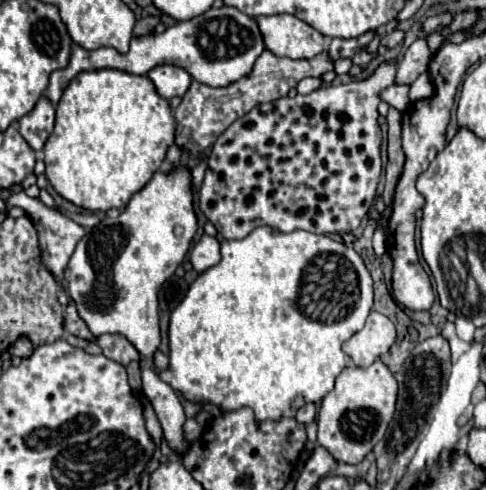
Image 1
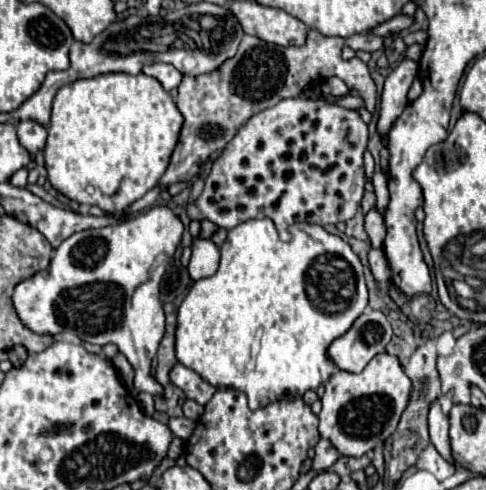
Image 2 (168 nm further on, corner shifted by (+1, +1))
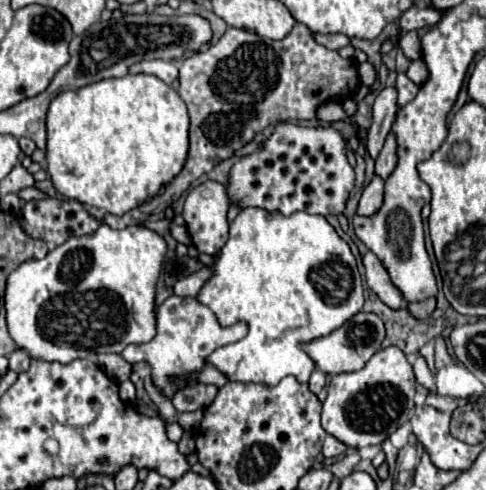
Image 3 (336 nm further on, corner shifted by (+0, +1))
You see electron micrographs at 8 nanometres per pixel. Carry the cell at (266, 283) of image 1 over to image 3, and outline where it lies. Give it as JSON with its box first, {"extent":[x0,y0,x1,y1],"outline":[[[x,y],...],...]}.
{"extent":[196,207,364,387],"outline":[[[248,207],[242,209],[232,221],[230,237],[218,255],[210,279],[204,283],[196,299],[216,315],[222,327],[230,327],[240,321],[248,325],[246,337],[242,337],[238,343],[216,349],[206,357],[206,363],[214,365],[230,381],[274,387],[288,375],[294,375],[298,383],[308,383],[316,365],[302,345],[330,335],[350,317],[354,317],[364,305],[364,289],[348,243],[340,239],[340,235],[322,215],[294,213],[284,217],[280,213]]]}

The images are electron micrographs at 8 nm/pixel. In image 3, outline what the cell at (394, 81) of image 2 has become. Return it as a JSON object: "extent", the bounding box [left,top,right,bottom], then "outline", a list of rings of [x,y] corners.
{"extent":[368,87,398,159],"outline":[[[384,87],[372,109],[372,127],[368,131],[368,153],[376,159],[380,149],[384,147],[384,141],[392,129],[392,123],[398,113],[398,89],[396,87]]]}

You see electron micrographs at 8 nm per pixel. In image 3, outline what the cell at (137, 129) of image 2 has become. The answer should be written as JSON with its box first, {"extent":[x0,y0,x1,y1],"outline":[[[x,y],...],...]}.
{"extent":[46,75,188,215],"outline":[[[126,75],[126,77],[118,77],[118,79],[102,79],[102,81],[90,83],[86,87],[80,87],[76,91],[62,91],[50,103],[50,109],[48,109],[48,147],[46,147],[48,169],[46,171],[52,177],[56,191],[60,191],[64,197],[74,199],[82,205],[104,209],[110,215],[124,215],[126,211],[140,207],[142,203],[148,203],[154,195],[158,195],[162,191],[162,187],[168,185],[180,173],[180,169],[186,161],[186,155],[188,155],[188,111],[186,111],[186,105],[170,85],[166,85],[164,81],[160,81],[154,75]]]}

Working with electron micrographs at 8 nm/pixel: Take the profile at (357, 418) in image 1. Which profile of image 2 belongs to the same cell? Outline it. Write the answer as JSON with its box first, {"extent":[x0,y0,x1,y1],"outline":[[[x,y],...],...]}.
{"extent":[319,353,411,457],"outline":[[[379,353],[361,373],[347,373],[347,371],[335,371],[331,379],[325,383],[325,393],[321,397],[323,409],[319,413],[319,433],[323,439],[329,439],[333,447],[341,455],[349,457],[361,457],[369,449],[375,449],[381,445],[399,425],[401,413],[407,407],[407,399],[411,397],[411,379],[405,375],[399,359],[389,353]]]}

